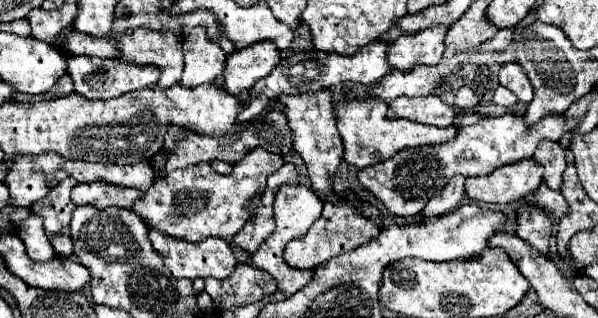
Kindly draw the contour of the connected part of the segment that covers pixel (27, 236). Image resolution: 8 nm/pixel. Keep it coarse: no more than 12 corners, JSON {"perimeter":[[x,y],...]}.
{"perimeter":[[30,215],[18,227],[34,261],[54,259],[42,217]]}

